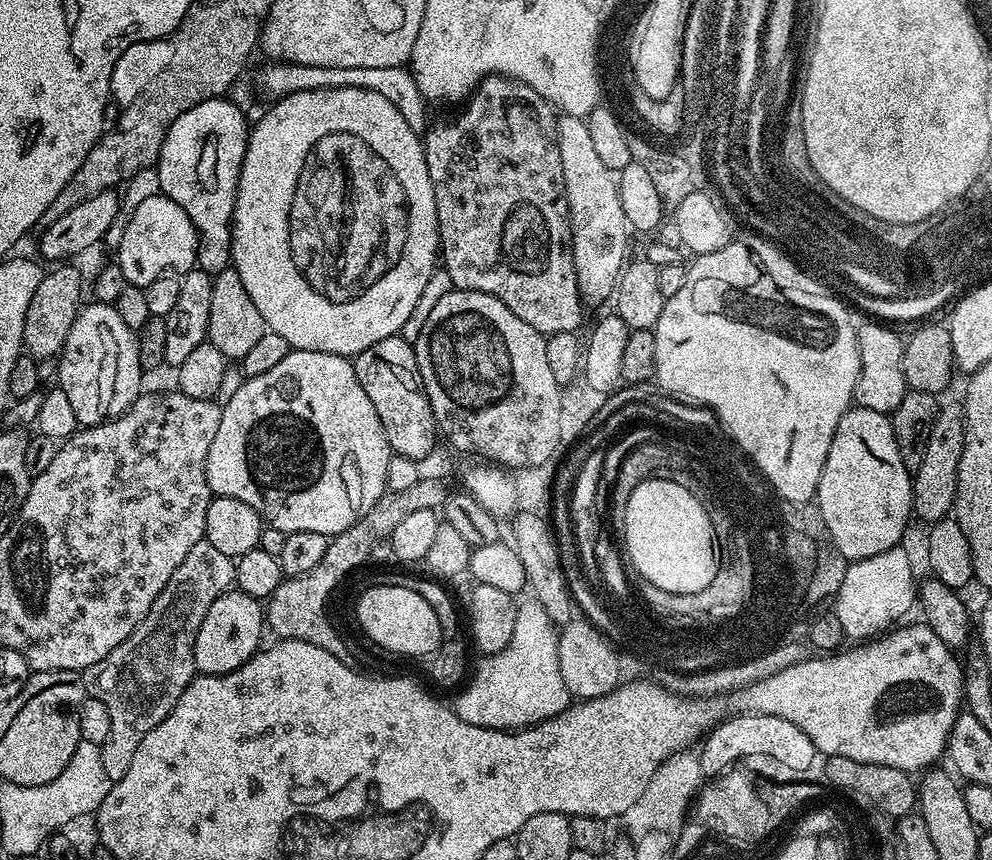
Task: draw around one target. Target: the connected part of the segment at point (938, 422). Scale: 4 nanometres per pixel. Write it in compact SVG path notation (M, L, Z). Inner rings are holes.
M963 403L948 404L937 411L934 426L930 426L930 442L926 442L926 454L922 466L912 478L912 506L917 517L935 522L945 519L953 511L958 486L958 462L964 449Z

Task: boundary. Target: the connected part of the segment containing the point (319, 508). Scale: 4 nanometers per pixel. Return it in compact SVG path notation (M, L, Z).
M289 350L286 358L278 362L278 366L266 370L266 374L249 376L236 388L236 393L225 403L222 408L222 422L218 422L218 434L214 434L214 443L210 445L210 454L206 454L206 482L210 486L213 496L225 496L226 498L238 498L238 502L246 502L246 506L254 506L254 510L260 515L261 520L271 527L289 532L301 532L302 530L314 530L314 534L322 534L326 537L334 537L342 530L354 526L361 516L365 516L382 498L382 494L388 488L386 482L386 470L394 458L392 447L388 445L386 430L382 430L382 422L378 418L378 410L366 398L366 390L362 390L362 382L358 382L355 363L347 356L335 356L325 352L302 352Z

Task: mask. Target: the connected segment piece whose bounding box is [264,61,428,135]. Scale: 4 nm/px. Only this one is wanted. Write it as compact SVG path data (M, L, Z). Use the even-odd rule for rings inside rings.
M274 62L267 65L264 72L264 90L272 100L288 97L290 94L318 89L342 89L362 88L374 90L387 101L393 103L409 123L410 130L423 135L427 131L426 122L427 103L418 84L414 81L411 69L406 66L394 67L326 67L326 66L302 66L301 63Z

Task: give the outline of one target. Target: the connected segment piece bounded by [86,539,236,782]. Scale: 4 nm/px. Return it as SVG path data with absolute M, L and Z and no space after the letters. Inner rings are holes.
M206 539L200 540L182 566L170 574L170 582L154 598L154 606L150 606L150 614L102 662L91 669L92 684L87 685L88 696L98 698L98 702L106 702L106 710L110 713L110 738L101 747L102 767L106 769L106 778L113 782L121 780L130 770L130 762L134 762L134 750L138 750L138 742L174 710L178 698L182 698L182 690L197 675L194 662L194 638L198 638L198 626L202 626L202 618L206 618L206 610L214 598L229 591L236 582L236 560L222 554L216 547L210 546Z

